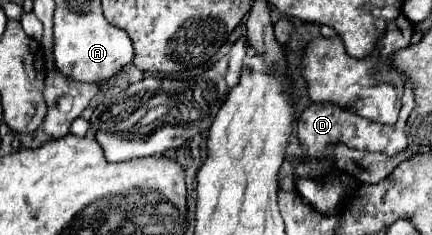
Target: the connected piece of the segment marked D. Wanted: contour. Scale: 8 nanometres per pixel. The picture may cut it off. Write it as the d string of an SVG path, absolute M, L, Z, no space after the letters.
M406 80L404 84L404 93L401 98L401 109L399 113L399 121L395 125L381 125L381 123L373 123L369 119L363 119L359 115L349 113L347 109L341 109L337 105L327 105L327 103L313 103L311 107L307 107L298 118L297 137L301 149L305 151L305 159L309 157L317 157L317 159L325 159L329 149L337 143L345 143L347 147L359 149L359 151L385 151L387 155L395 155L399 151L403 151L407 147L407 135L405 135L405 123L414 107L414 86Z

